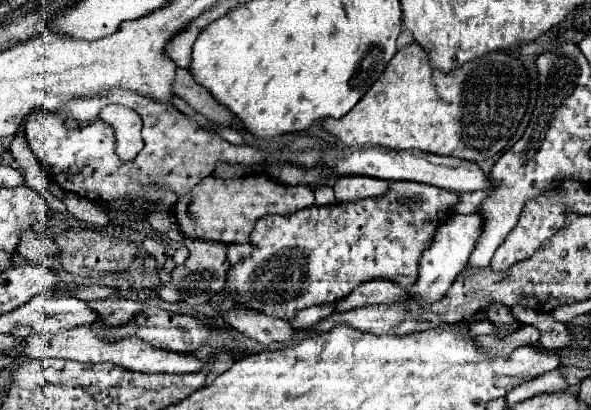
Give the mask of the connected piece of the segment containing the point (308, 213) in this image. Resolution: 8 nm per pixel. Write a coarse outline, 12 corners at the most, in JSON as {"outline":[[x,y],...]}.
{"outline":[[456,194],[266,214],[228,298],[278,318],[402,288]]}

